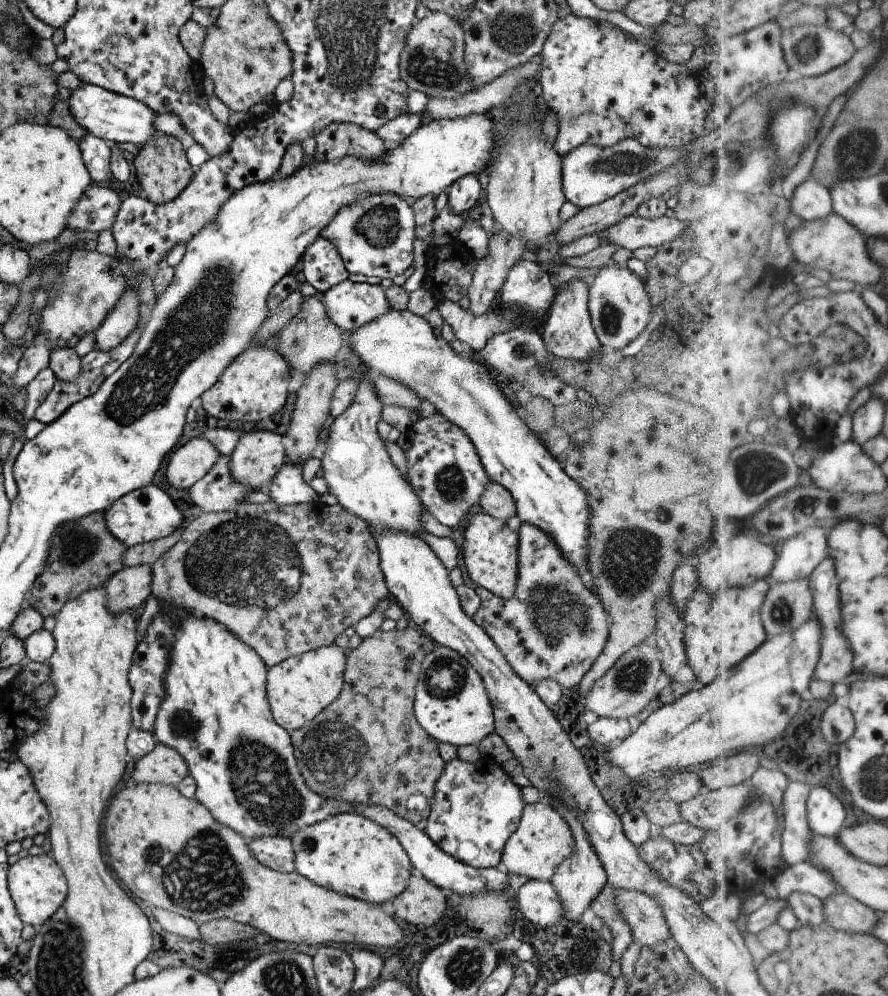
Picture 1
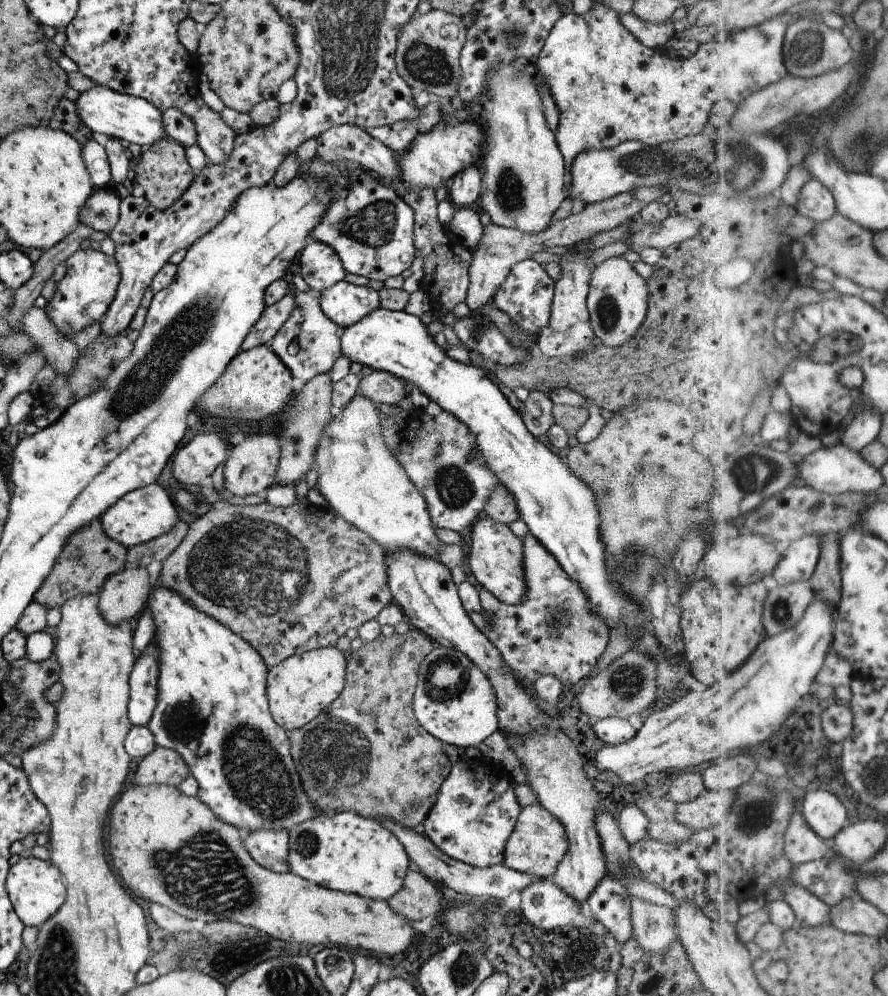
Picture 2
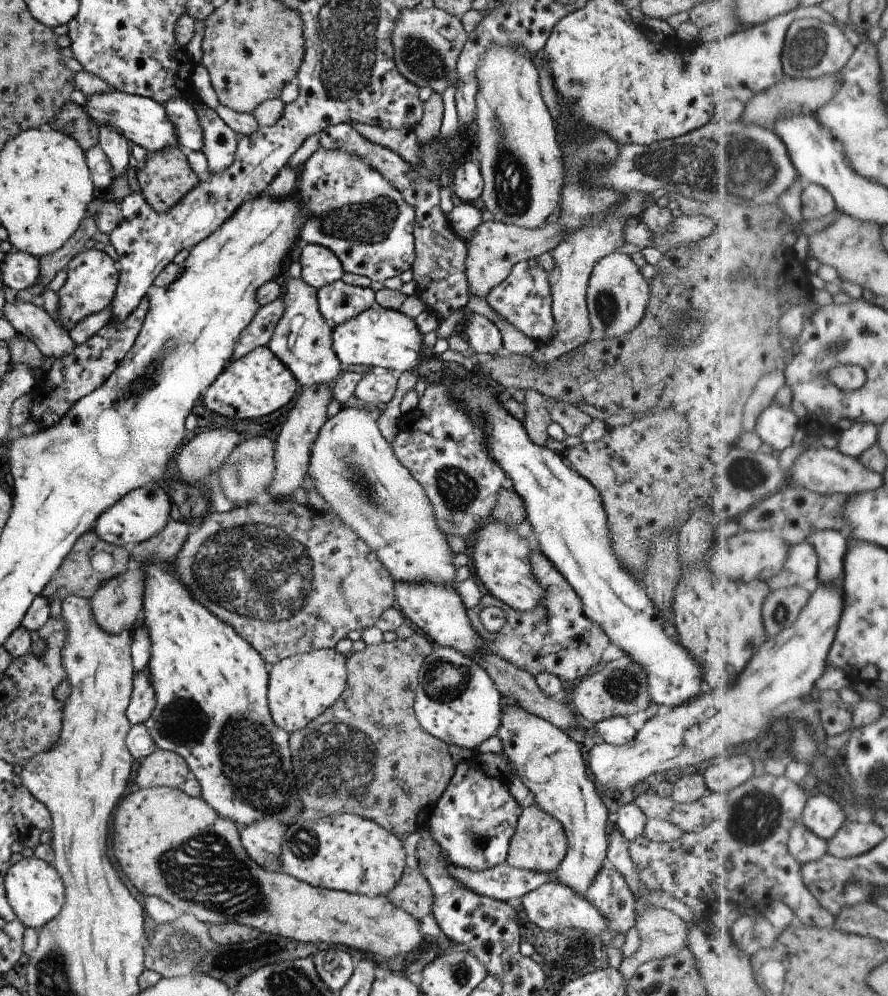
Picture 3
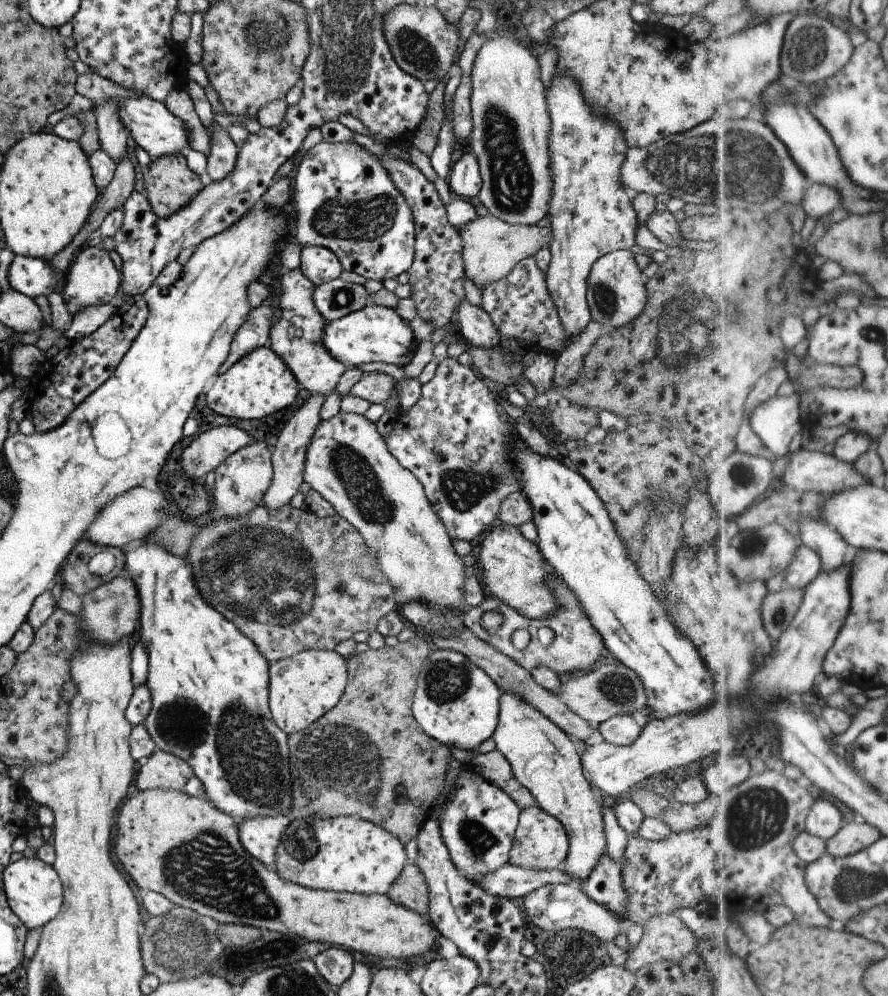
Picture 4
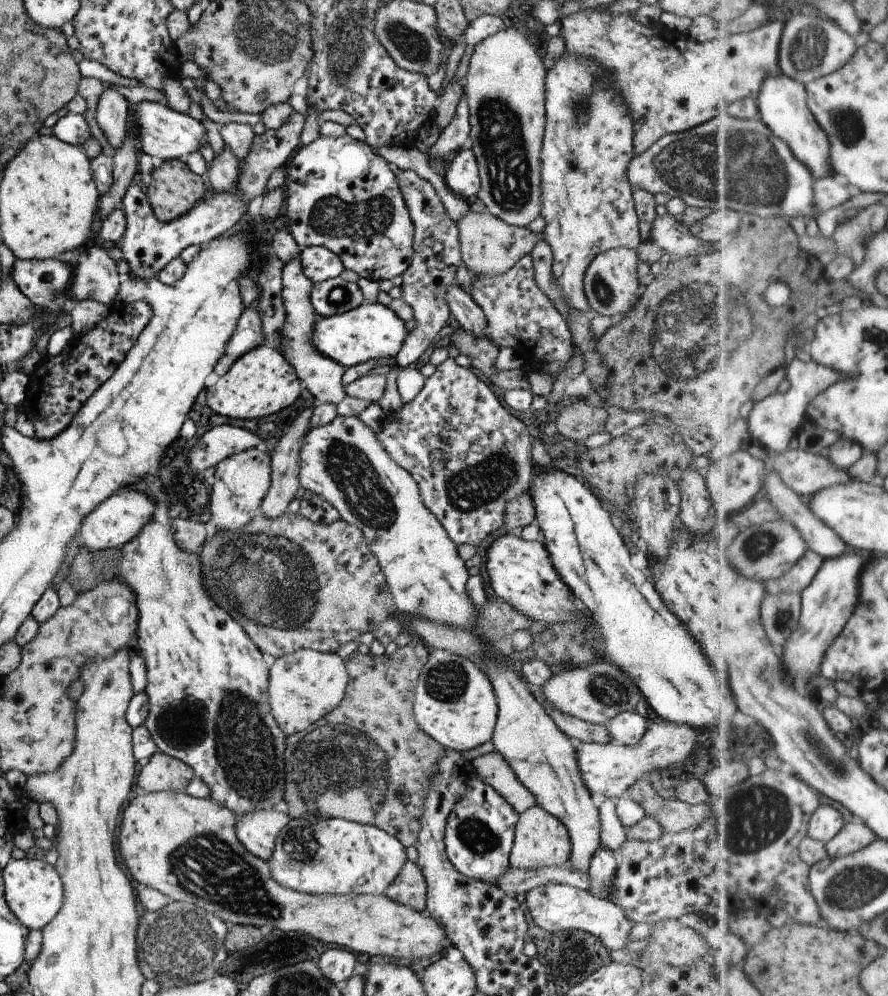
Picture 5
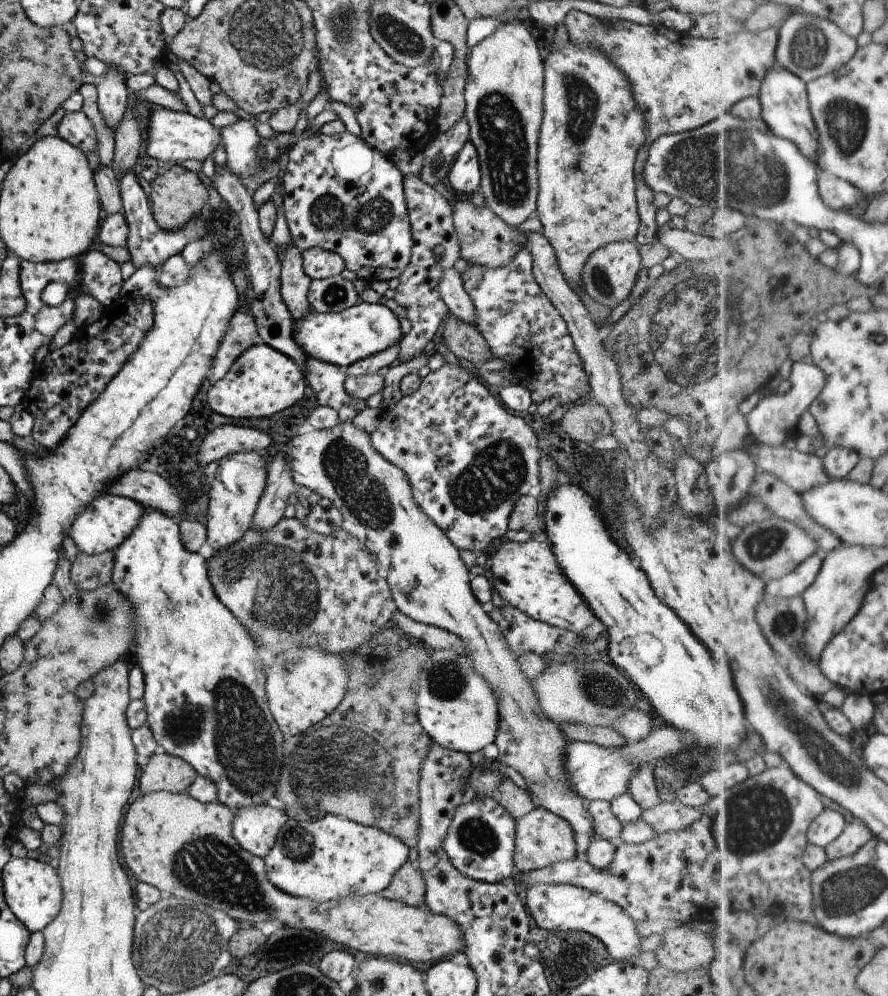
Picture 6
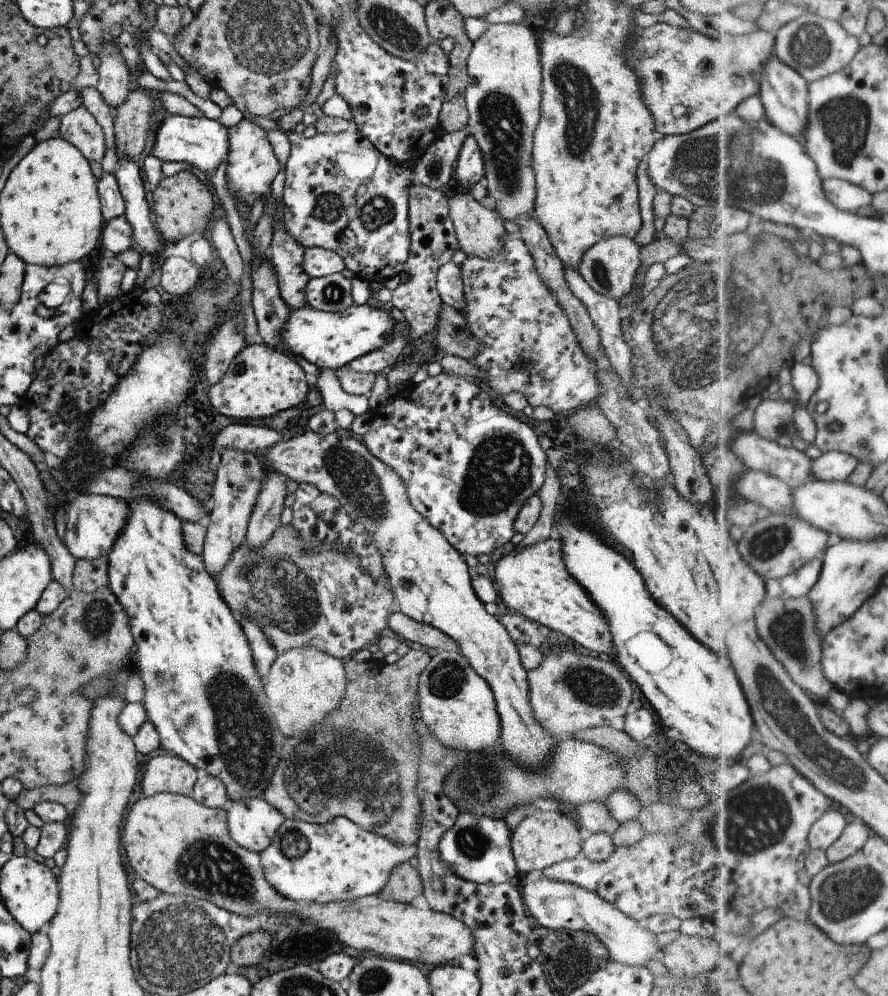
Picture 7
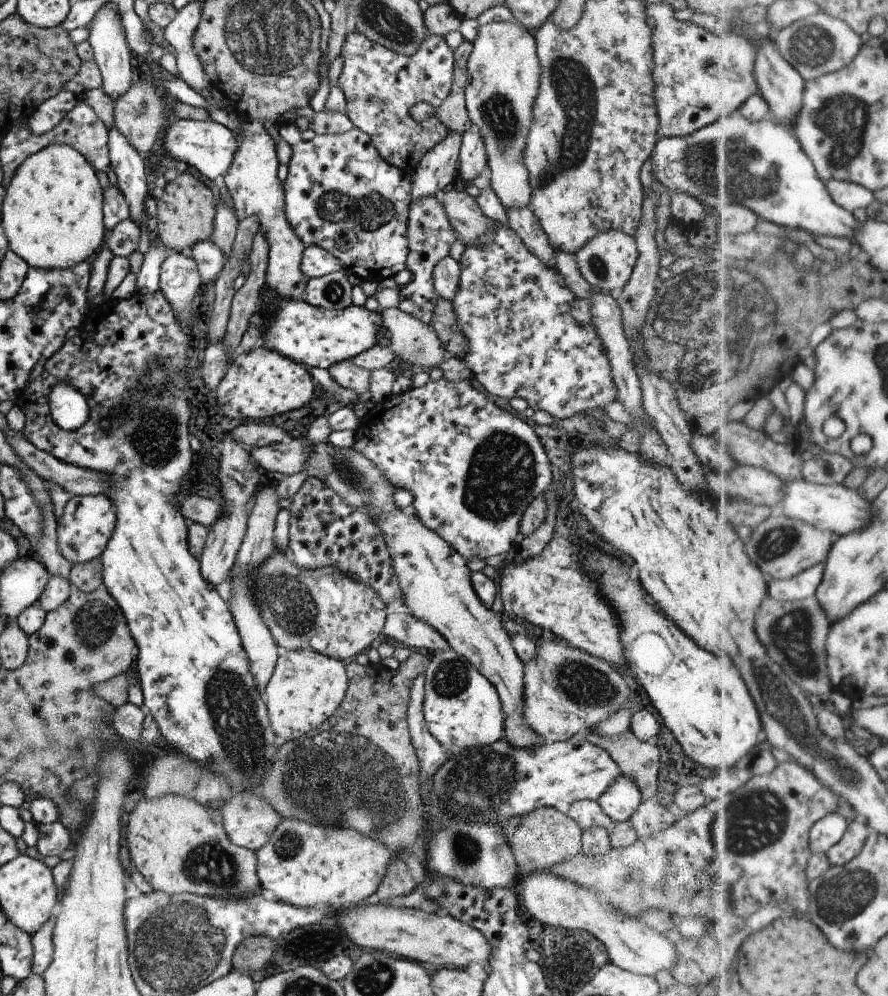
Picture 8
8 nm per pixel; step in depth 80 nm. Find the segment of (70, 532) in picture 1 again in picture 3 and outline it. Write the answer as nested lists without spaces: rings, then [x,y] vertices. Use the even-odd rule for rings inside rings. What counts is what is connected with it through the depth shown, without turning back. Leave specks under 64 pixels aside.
[[[90,530],[87,533],[83,533],[81,536],[79,536],[74,546],[72,547],[69,556],[65,557],[59,565],[59,568],[57,568],[57,570],[53,572],[49,583],[46,585],[46,588],[43,588],[40,596],[48,601],[54,600],[51,598],[57,599],[58,597],[61,597],[62,594],[71,594],[73,596],[77,596],[77,598],[90,599],[91,596],[93,596],[93,594],[102,586],[103,583],[105,583],[107,580],[109,580],[109,578],[112,578],[116,574],[123,573],[128,566],[130,566],[130,561],[129,555],[125,551],[125,548],[114,548],[112,544],[109,544],[97,538],[95,533]],[[99,551],[114,553],[117,556],[116,566],[110,568],[110,570],[105,572],[105,574],[93,572],[89,564],[89,558]]]

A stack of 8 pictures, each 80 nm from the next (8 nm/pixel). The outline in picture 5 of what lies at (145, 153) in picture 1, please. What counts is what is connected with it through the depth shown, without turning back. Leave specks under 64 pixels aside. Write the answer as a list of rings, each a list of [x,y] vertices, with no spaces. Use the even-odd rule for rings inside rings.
[[[181,159],[155,162],[155,167],[150,173],[149,185],[145,188],[146,197],[152,213],[161,222],[169,222],[185,214],[207,192],[201,177],[191,172],[187,168],[187,165],[181,162]]]

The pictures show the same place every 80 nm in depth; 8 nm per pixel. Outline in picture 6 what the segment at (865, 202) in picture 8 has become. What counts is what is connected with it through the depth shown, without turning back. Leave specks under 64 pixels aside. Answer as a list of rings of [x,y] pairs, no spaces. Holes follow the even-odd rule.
[[[820,170],[820,195],[830,207],[841,211],[841,208],[854,207],[861,198],[871,198],[851,182]]]

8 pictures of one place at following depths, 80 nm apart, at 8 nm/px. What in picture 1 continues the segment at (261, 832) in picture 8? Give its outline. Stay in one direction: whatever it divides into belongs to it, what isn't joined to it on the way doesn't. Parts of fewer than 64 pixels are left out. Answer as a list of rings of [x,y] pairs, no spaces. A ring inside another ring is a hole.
[[[259,837],[249,842],[249,850],[264,867],[280,873],[294,872],[294,852],[290,838]]]

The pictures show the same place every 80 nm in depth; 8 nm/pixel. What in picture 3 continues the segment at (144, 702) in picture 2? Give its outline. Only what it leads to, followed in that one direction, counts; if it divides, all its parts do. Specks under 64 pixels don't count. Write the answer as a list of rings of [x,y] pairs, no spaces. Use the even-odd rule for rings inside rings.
[[[148,668],[139,670],[132,679],[132,690],[125,712],[131,725],[144,724],[155,707],[155,694],[150,686]]]

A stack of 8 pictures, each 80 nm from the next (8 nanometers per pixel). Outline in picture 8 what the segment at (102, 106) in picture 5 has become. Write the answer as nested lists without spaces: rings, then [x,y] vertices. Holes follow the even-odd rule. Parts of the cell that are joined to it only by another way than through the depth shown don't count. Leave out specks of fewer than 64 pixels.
[[[111,2],[103,4],[88,25],[88,42],[93,50],[93,62],[101,76],[101,88],[111,100],[115,101],[117,96],[121,96],[129,84],[135,78],[135,63],[132,57],[132,50],[125,40],[125,34],[121,25],[118,9]]]

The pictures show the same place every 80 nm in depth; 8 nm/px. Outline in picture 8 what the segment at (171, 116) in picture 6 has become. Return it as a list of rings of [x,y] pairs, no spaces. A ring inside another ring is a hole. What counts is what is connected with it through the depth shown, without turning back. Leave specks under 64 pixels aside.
[[[173,120],[162,139],[162,150],[171,156],[173,160],[193,167],[199,174],[213,181],[217,176],[224,176],[229,164],[233,162],[233,154],[237,152],[237,140],[225,126],[221,126],[213,120]]]

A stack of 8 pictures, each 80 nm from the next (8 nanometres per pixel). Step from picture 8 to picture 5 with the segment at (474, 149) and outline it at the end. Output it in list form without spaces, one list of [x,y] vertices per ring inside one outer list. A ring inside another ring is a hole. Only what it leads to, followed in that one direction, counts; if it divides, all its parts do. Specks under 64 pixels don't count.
[[[464,145],[453,155],[443,174],[444,183],[457,196],[466,201],[475,198],[480,187],[478,166],[469,148]]]

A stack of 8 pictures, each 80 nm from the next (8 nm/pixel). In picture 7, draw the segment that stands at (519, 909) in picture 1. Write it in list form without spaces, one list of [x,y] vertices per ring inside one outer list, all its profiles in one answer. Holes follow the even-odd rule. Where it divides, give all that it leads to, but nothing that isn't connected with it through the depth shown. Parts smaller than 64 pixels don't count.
[[[542,878],[522,886],[521,896],[523,896],[523,904],[529,912],[528,916],[532,923],[543,928],[551,928],[551,930],[565,928],[569,931],[583,930],[593,934],[597,940],[602,942],[605,952],[615,963],[645,967],[648,960],[662,956],[663,946],[657,946],[654,935],[641,921],[625,916],[618,908],[590,890]]]

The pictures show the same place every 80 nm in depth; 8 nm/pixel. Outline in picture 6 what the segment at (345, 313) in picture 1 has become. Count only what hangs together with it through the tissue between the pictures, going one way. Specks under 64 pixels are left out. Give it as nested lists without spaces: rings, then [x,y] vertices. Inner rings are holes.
[[[341,274],[326,279],[311,279],[306,297],[311,310],[318,313],[345,310],[359,298],[352,282],[341,277]]]

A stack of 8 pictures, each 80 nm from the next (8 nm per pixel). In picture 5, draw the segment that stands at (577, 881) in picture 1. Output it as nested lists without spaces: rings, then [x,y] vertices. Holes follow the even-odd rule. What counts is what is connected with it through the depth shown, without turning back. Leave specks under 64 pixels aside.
[[[487,645],[488,656],[484,659],[481,670],[486,674],[496,696],[496,723],[490,738],[494,750],[499,752],[503,760],[514,772],[515,778],[533,795],[535,805],[541,807],[547,814],[554,816],[565,826],[570,840],[570,853],[567,864],[575,870],[587,872],[590,858],[600,847],[599,819],[597,807],[591,801],[591,794],[585,788],[580,777],[576,761],[576,750],[571,747],[568,736],[563,734],[555,723],[547,716],[541,705],[533,698],[527,684],[515,670],[508,668],[509,662],[504,656],[495,652]]]

